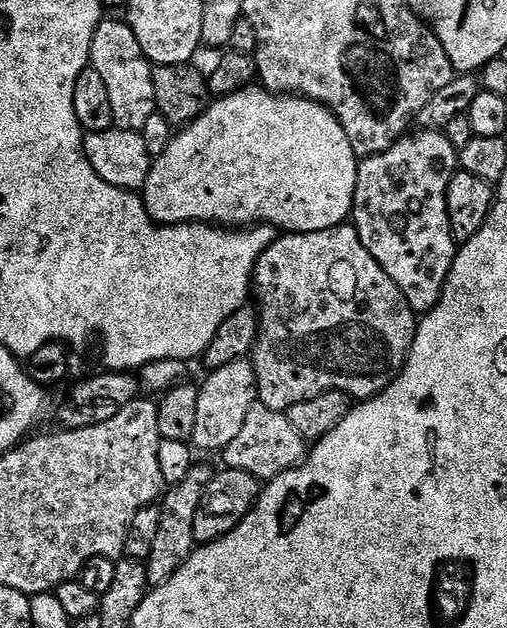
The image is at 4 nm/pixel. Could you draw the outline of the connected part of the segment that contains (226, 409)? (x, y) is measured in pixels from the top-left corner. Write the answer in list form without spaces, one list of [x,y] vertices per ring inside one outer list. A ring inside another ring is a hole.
[[[242,358],[237,360],[237,364],[229,364],[225,368],[217,368],[206,375],[208,378],[201,382],[199,386],[199,395],[197,396],[197,421],[193,428],[191,442],[196,451],[215,450],[222,452],[227,445],[236,438],[245,425],[245,416],[257,404],[259,389],[257,388],[257,376],[255,375],[254,361]]]

